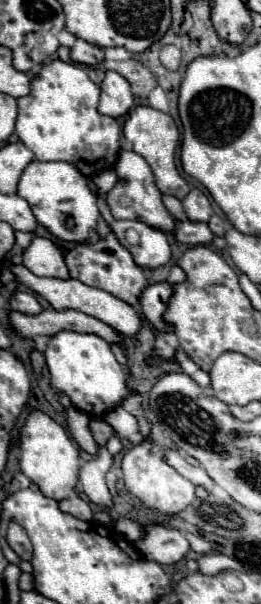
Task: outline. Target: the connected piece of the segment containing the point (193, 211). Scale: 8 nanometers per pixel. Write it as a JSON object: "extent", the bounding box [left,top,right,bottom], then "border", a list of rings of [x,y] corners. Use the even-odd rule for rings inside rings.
{"extent":[183,188,213,222],"border":[[[193,188],[183,198],[183,210],[185,210],[185,214],[187,214],[187,218],[191,222],[207,222],[211,218],[211,214],[213,214],[209,198],[201,190],[197,190],[197,188]]]}

